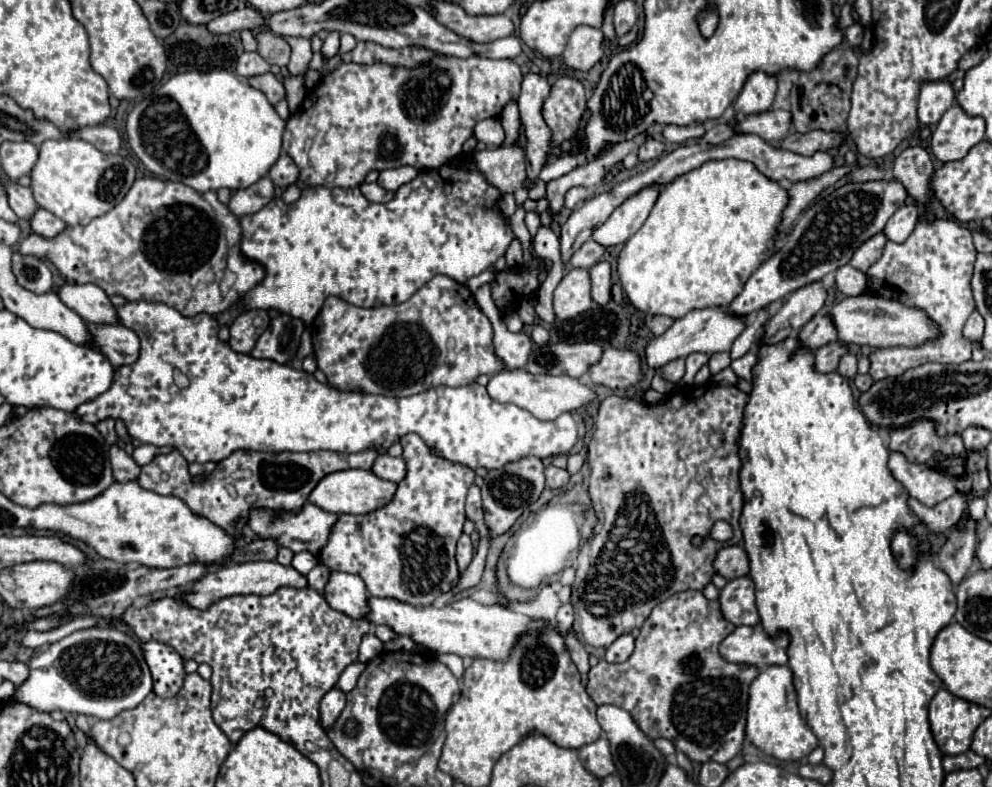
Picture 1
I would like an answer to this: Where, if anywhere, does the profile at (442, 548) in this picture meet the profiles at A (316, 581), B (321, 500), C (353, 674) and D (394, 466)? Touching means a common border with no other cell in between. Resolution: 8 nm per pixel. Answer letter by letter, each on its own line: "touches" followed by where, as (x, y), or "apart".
A: touches (325, 566)
B: touches (372, 510)
C: apart
D: touches (405, 469)

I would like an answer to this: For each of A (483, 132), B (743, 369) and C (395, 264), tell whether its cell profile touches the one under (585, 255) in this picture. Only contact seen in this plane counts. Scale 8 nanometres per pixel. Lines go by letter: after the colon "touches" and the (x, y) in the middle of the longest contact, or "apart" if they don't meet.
A: apart
B: apart
C: apart

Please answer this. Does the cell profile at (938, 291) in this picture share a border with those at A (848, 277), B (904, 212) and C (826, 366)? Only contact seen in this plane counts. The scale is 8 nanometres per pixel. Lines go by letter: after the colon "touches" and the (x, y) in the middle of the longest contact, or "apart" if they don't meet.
A: touches (867, 281)
B: touches (906, 239)
C: apart

